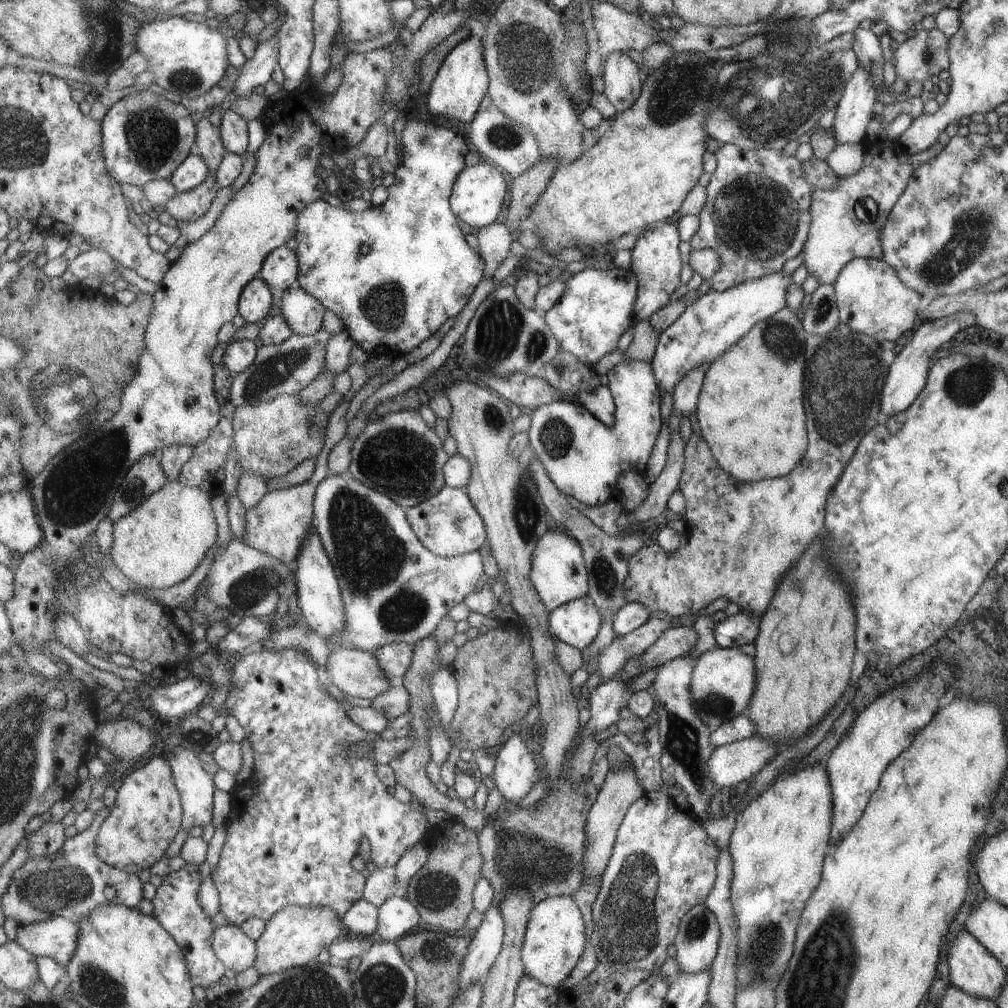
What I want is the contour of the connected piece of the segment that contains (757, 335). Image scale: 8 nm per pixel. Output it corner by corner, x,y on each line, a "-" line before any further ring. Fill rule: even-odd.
785,306
768,319
756,322
707,367
693,413
697,418
699,435
708,444
713,459
737,481
753,482
783,476
804,458
808,446
808,429
801,398
805,339
803,325

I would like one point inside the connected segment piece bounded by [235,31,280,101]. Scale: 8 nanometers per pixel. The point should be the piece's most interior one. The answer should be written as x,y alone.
255,72

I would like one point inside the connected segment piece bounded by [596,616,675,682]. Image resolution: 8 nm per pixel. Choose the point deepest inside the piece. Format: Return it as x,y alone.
611,660

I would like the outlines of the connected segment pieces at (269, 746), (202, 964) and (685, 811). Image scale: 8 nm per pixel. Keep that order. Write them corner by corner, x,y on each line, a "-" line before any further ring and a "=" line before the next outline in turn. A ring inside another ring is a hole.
293,647
273,648
270,650
263,649
261,652
251,653
245,657
239,658
234,664
232,680
237,682
232,693
227,695
225,701
226,708
231,715
234,715
240,726
245,729
245,736
252,745
254,766
251,777
246,781
239,790
232,793
233,810
227,820
227,840
221,854
219,865
211,868
211,880
216,887
220,896
220,911
225,914
229,920
229,925
243,926
249,919
261,918
271,920
277,912
285,910
287,906
307,906
307,908
334,908
338,915
343,919
345,913
358,900
364,898
366,882
368,877
363,876
361,871
355,870
351,866
353,856
359,852
361,838
366,837
370,845
370,861
375,867
395,867
400,862
405,853
417,843
423,841
423,836
430,828
429,820
423,808
427,810
425,804
421,804
417,799
412,798
408,803
397,800
395,796
387,792
386,784
383,784
379,775
379,766
381,764
390,764
390,762
399,756
402,752
409,750
413,744
410,734
402,738
394,738
390,741
383,740
379,733
373,733
365,730
363,727
356,725
348,716
348,709
344,702
337,700
329,690
321,685
321,676
319,676
318,666
303,650
-
368,740
374,744
374,752
365,758
361,757
343,757
345,749
348,749
353,743
=
187,863
177,872
169,873
156,890
156,895
152,900
154,905
153,916
164,925
164,928
177,940
183,948
194,987
210,988
219,984
223,978
226,965
221,962
214,950
214,935
218,930
211,916
203,910
199,904
199,888
203,882
201,876
201,866
=
669,783
660,786
656,791
645,791
644,795
631,805
629,812
624,818
623,824
618,832
618,840
614,846
614,853
611,855
606,871
602,874
600,890
592,905
593,928
590,934
590,942
596,952
598,966
614,966
625,971
643,969
644,971
658,972
659,968
667,960
667,948
675,944
677,935
680,934
681,919
696,904
701,904
707,898
709,891
712,890
713,883
716,880
716,858
718,857
718,848
713,841
707,836
699,817
692,811
692,805
686,798
684,790
677,785

